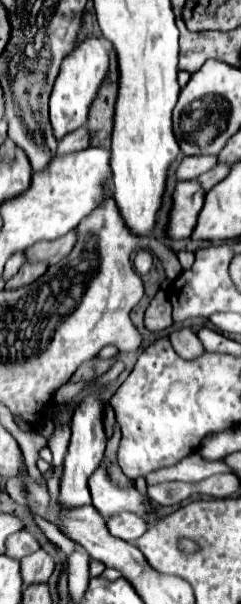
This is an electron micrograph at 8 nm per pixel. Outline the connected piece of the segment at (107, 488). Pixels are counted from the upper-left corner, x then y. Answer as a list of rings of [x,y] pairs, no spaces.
[[[101,460],[99,468],[89,478],[89,490],[93,506],[105,520],[121,512],[133,512],[149,524],[149,516],[155,514],[151,498],[135,488],[135,482],[123,474],[117,460]]]

